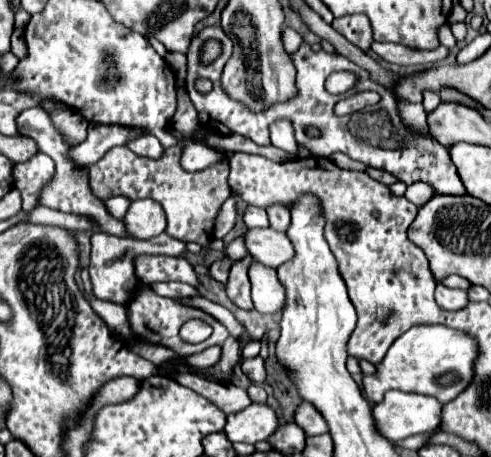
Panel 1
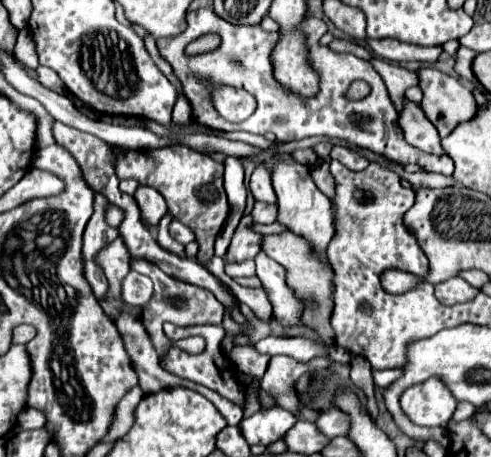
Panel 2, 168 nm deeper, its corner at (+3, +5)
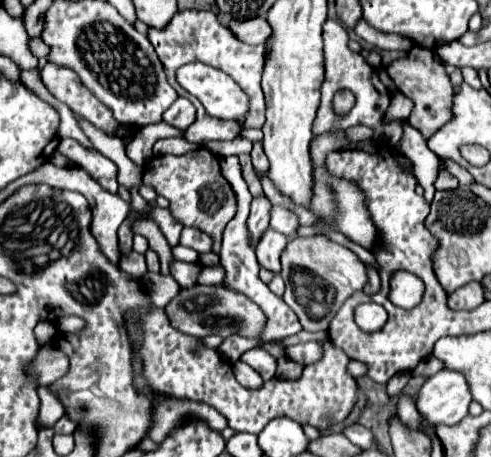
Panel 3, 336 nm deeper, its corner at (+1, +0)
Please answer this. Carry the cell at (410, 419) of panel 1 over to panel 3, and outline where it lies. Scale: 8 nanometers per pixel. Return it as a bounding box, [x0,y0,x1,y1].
[416,370,472,426]

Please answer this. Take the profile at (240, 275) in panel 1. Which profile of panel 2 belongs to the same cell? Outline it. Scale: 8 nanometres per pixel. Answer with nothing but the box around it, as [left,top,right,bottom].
[226,215,262,261]

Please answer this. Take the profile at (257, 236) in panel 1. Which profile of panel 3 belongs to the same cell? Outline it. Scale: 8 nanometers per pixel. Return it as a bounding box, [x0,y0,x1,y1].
[280,236,366,332]

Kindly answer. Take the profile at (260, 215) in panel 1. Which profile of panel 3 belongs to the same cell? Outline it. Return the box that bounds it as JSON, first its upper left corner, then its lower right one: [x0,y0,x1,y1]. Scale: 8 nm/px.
[270,206,298,238]

